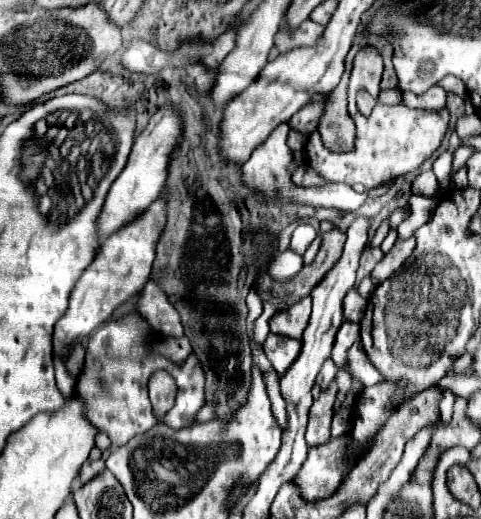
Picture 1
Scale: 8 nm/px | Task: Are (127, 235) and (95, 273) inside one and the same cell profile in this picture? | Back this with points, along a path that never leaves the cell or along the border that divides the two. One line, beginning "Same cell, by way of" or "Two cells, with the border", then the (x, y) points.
Same cell, by way of (116, 278), (93, 276)

